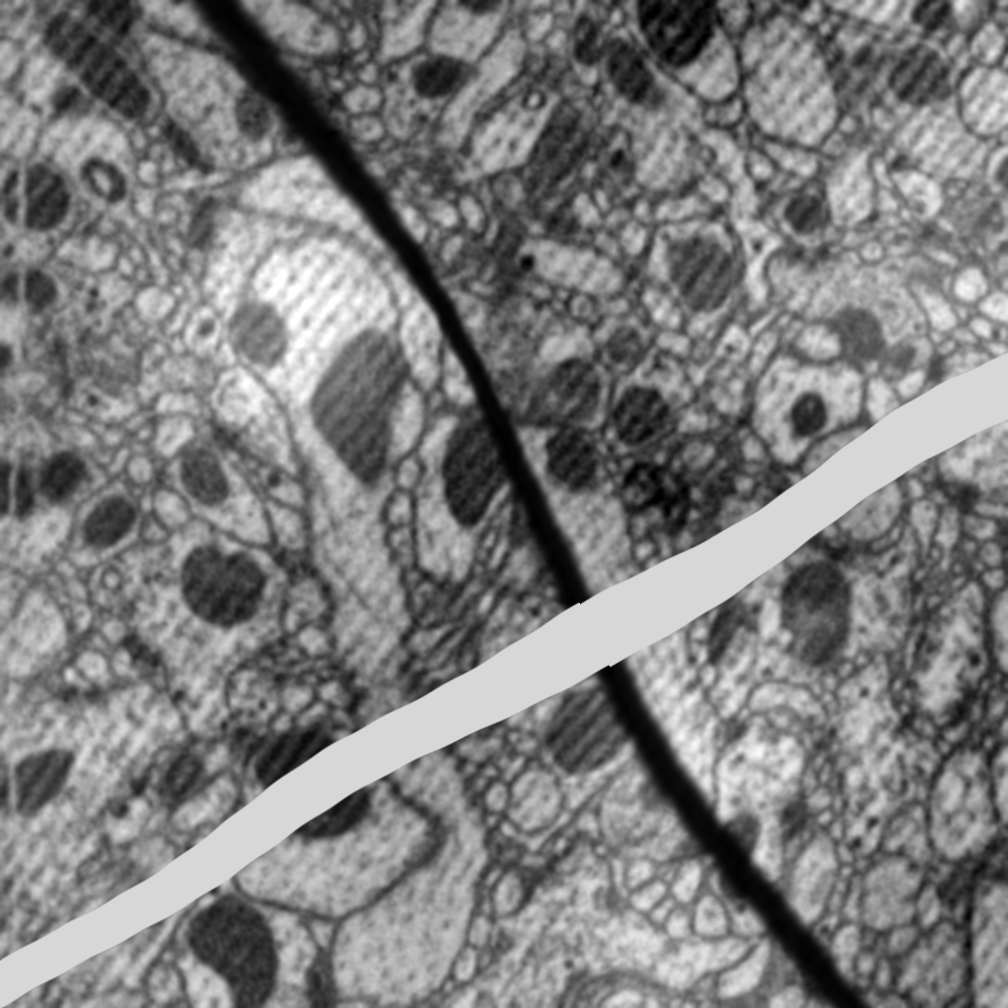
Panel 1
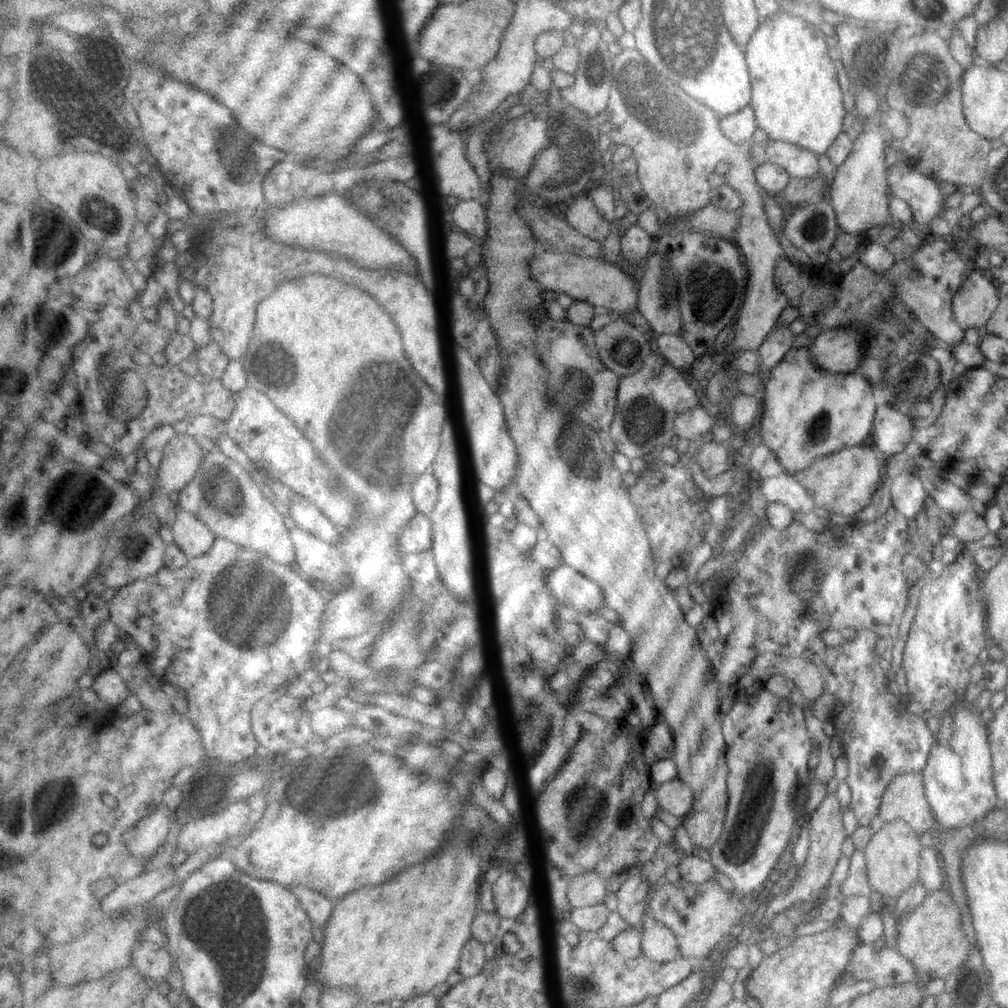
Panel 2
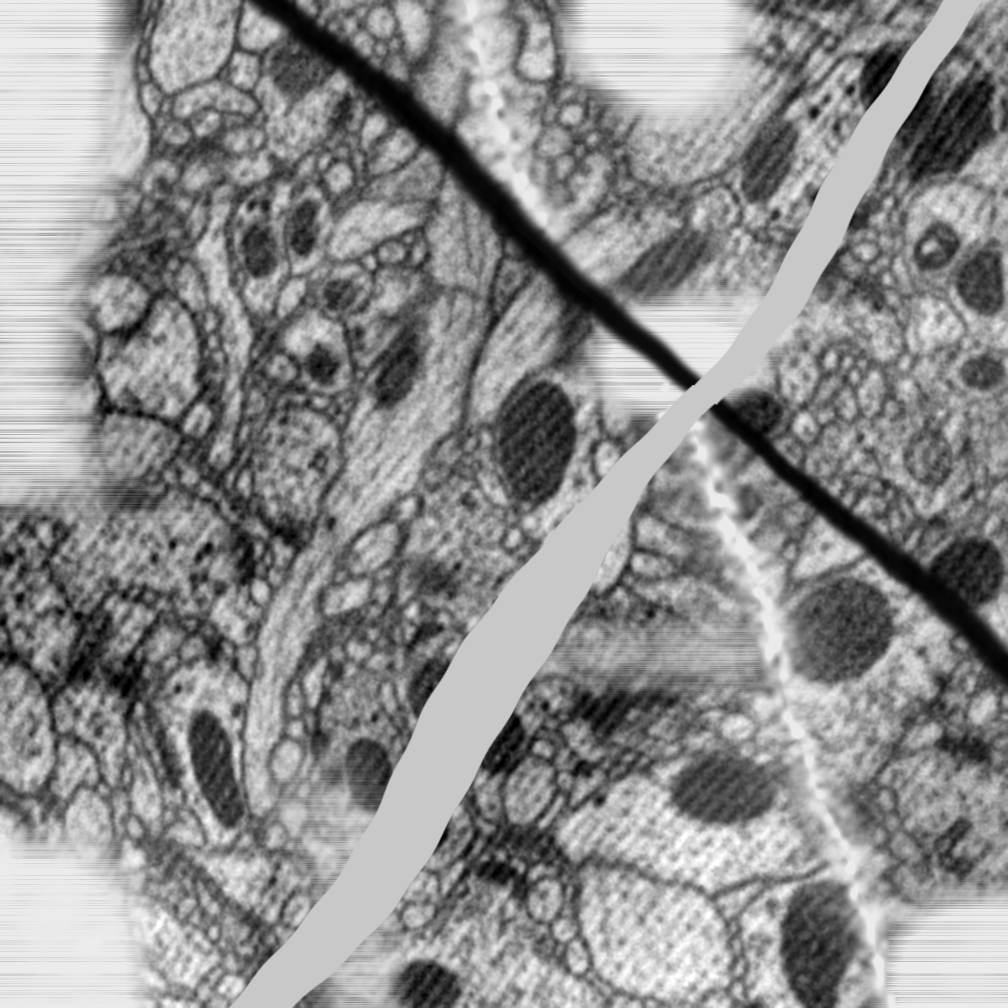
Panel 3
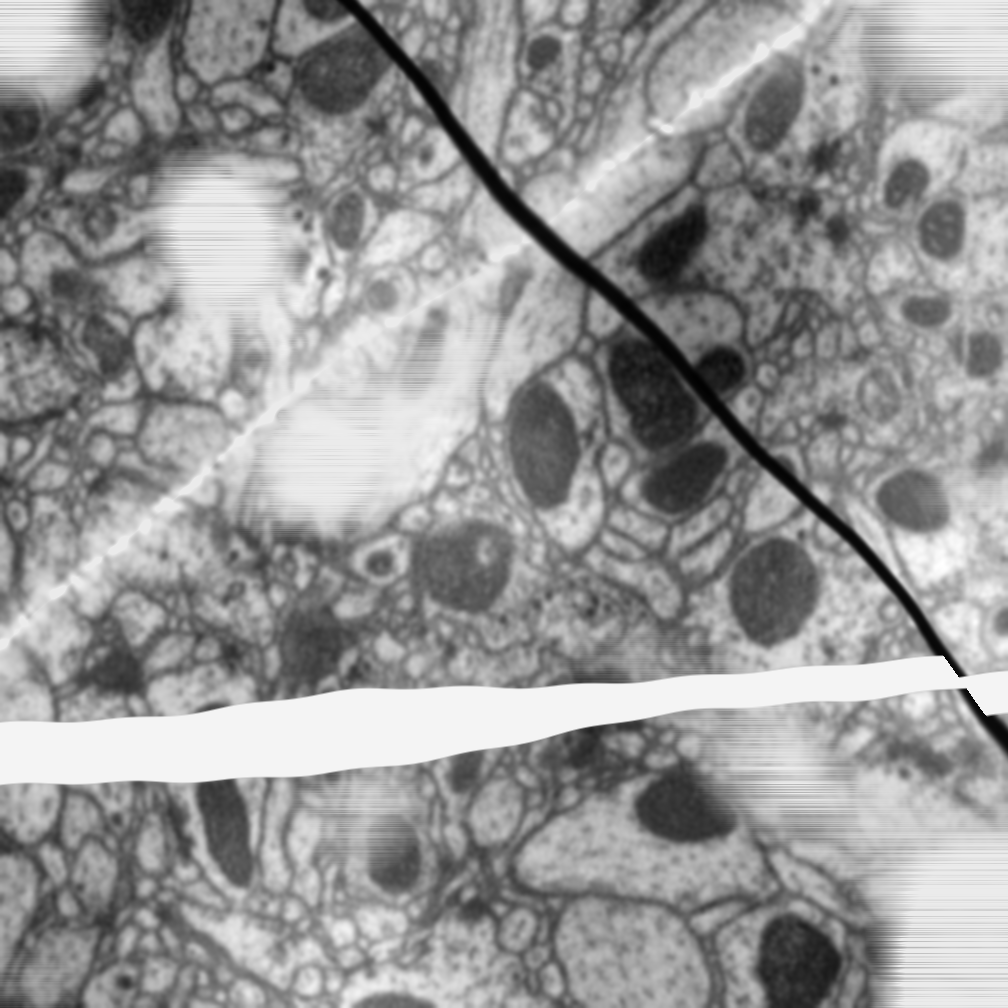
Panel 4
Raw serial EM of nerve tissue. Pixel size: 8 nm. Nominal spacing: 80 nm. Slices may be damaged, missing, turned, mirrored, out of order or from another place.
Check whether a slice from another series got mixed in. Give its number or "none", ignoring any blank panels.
none

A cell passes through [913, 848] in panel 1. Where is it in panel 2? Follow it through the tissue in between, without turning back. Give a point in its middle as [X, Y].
[904, 799]

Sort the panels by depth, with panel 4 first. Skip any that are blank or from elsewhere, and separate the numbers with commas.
4, 3, 2, 1

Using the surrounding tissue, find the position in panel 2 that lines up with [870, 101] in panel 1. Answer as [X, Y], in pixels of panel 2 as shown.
[878, 103]

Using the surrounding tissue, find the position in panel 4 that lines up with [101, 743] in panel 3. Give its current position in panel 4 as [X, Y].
[110, 806]

